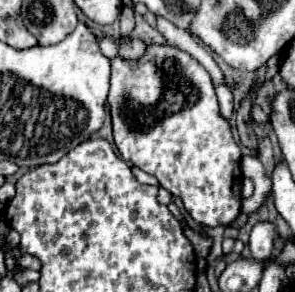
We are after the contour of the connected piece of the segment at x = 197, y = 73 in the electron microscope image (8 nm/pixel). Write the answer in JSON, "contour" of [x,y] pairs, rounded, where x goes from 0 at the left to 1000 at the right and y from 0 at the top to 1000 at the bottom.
{"contour":[[[508,154],[495,188],[468,209],[427,209],[414,195],[380,202],[366,353],[386,490],[420,551],[522,599],[556,647],[617,682],[637,736],[678,771],[773,771],[807,743],[820,695],[820,524],[786,469],[780,428],[746,394],[719,271],[664,202],[576,154]]]}

